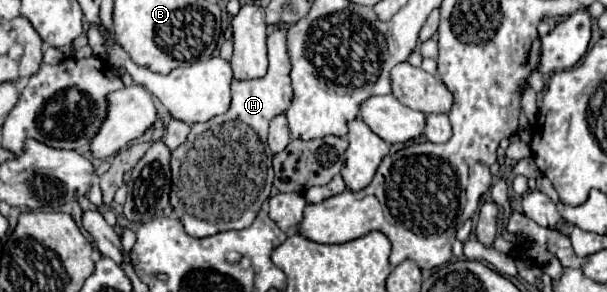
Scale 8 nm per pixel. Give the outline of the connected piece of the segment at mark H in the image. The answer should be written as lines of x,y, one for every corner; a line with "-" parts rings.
285,29
267,37
269,69
261,79
231,83
231,107
207,123
191,127
189,137
171,153
171,205
185,231
193,237
209,237
229,229
245,229
253,223
273,187
273,153
267,145
269,121
285,113
293,99

